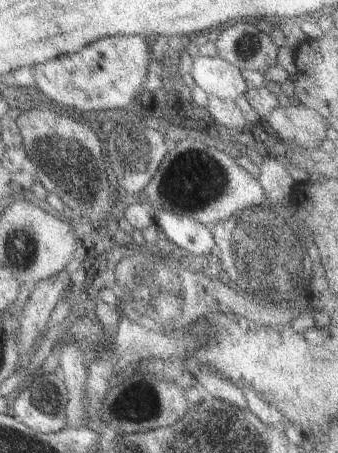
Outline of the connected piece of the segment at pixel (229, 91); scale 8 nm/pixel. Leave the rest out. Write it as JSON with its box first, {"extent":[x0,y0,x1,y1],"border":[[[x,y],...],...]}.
{"extent":[188,56,247,100],"border":[[[202,56],[191,59],[188,74],[193,85],[198,86],[208,96],[234,100],[246,92],[247,86],[242,79],[242,71],[219,56]]]}

